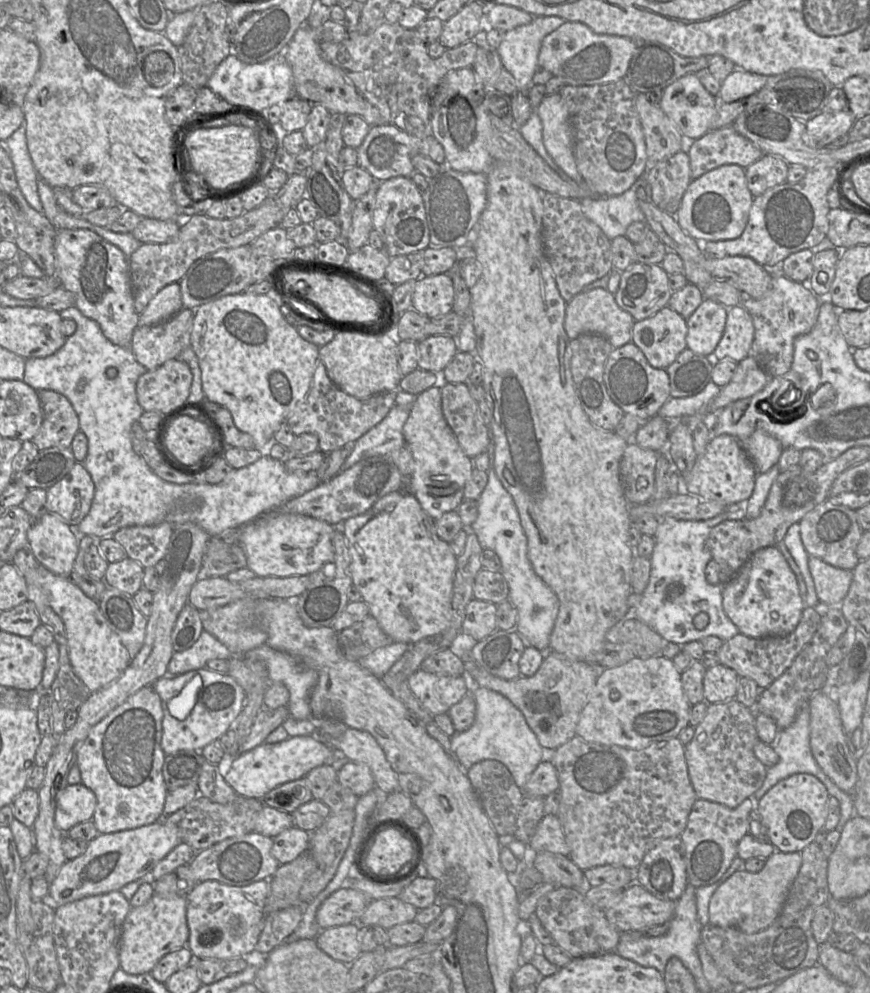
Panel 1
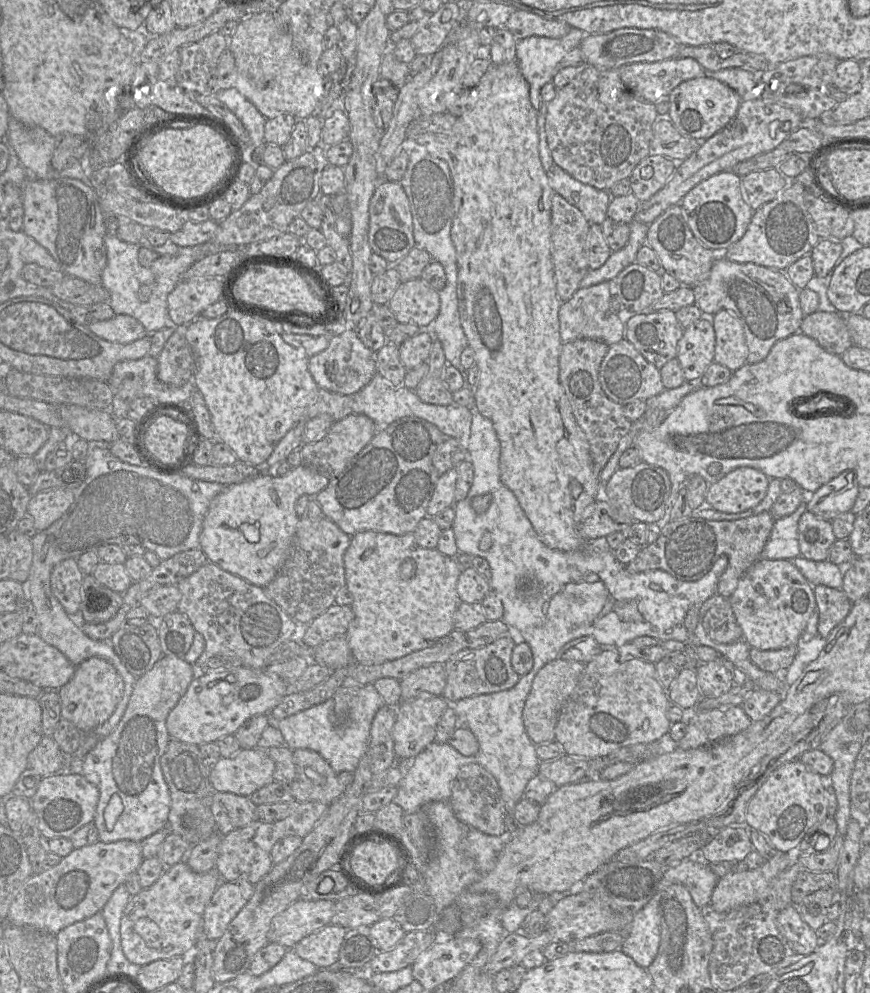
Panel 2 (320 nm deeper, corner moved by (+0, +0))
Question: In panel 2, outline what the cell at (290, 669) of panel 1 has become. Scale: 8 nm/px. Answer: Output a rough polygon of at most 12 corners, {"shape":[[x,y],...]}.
{"shape":[[359,689],[343,726],[332,698],[273,721],[291,750],[309,749],[336,774],[354,773],[384,704]]}

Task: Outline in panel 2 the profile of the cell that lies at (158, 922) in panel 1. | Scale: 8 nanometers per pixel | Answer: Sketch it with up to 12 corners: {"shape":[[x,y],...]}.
{"shape":[[181,861],[131,896],[127,960],[189,956],[220,881]]}

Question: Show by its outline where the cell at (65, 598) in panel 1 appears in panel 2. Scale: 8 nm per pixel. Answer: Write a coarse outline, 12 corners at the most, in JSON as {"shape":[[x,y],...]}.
{"shape":[[90,657],[58,692],[61,717],[82,733],[124,695],[108,661]]}

